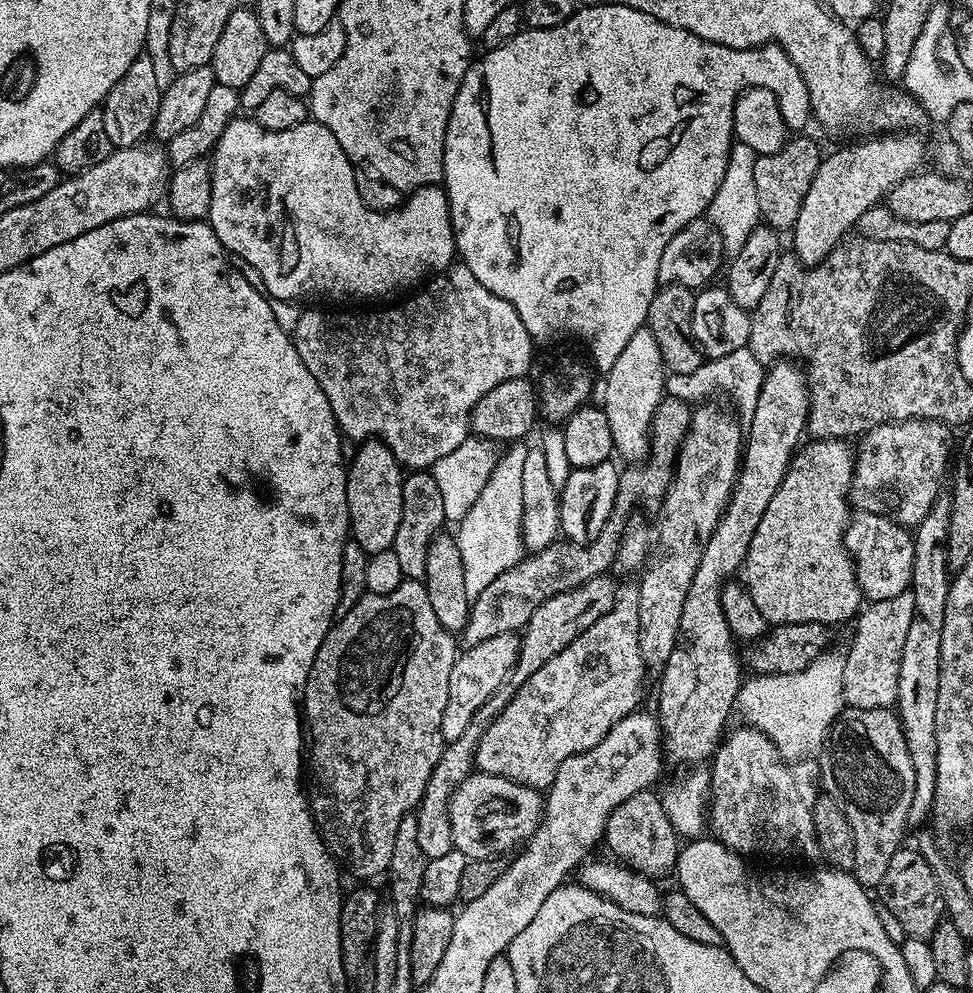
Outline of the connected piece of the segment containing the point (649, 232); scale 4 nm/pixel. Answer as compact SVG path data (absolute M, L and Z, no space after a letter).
M614 2L608 4L592 4L589 8L584 6L577 7L576 13L569 20L562 22L553 28L530 28L525 27L512 40L506 41L502 46L489 48L483 53L485 56L473 59L472 64L466 70L462 78L462 86L458 86L458 94L454 98L454 106L450 110L450 118L446 126L446 142L444 143L444 178L442 187L444 193L448 195L448 205L450 206L450 218L452 219L452 233L456 239L456 250L459 259L490 290L490 294L498 294L498 298L506 298L514 310L522 318L522 326L531 334L533 341L537 345L548 344L551 340L556 340L559 336L577 336L580 340L585 340L592 347L592 360L595 371L600 374L606 374L614 362L618 362L618 354L622 354L622 349L626 342L630 340L633 334L639 328L645 327L650 310L650 302L654 298L657 287L660 284L658 278L658 262L662 262L662 250L666 250L666 242L682 230L690 222L701 219L707 213L710 202L722 184L722 174L726 170L728 155L734 143L732 135L732 119L734 118L734 106L740 93L744 91L744 76L752 76L752 88L756 88L756 80L768 80L768 76L776 76L772 68L788 68L788 57L784 55L781 48L775 44L765 44L763 48L731 48L710 42L706 38L698 38L698 34L690 34L681 28L670 26L642 10L634 10L630 6L618 6Z

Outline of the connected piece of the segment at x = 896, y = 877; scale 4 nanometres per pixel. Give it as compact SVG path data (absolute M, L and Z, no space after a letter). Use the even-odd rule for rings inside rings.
M901 846L890 858L890 867L878 889L878 900L898 918L902 925L905 937L913 940L927 940L934 934L934 930L945 919L945 909L942 894L939 893L938 882L931 872L930 864L926 858L912 846Z

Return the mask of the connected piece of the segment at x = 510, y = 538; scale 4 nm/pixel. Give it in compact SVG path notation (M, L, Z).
M516 442L508 453L497 459L482 494L478 494L474 506L466 513L466 518L458 521L454 539L458 552L462 554L462 570L466 577L466 598L474 601L498 574L506 574L520 560L524 559L524 535L522 534L522 465L525 462L529 445Z

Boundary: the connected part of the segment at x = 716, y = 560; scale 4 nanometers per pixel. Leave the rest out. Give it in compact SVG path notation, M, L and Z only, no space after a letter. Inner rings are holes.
M792 362L773 363L764 373L762 390L758 394L758 406L754 406L754 414L746 424L746 439L742 444L742 459L736 473L736 483L732 485L728 505L720 513L720 521L710 534L707 544L704 545L698 570L694 570L694 578L690 582L686 602L682 602L682 618L678 626L676 645L674 650L670 650L670 658L666 658L666 666L662 670L661 676L664 677L660 680L660 697L656 700L655 711L660 721L662 752L669 765L700 766L715 756L722 733L725 731L724 723L727 722L728 715L733 715L742 675L740 676L740 664L736 661L736 652L732 649L734 637L730 626L726 626L726 614L722 610L720 590L725 582L735 577L732 576L735 572L737 575L743 569L750 538L754 538L754 530L758 530L758 522L762 522L762 514L766 514L766 506L770 506L770 498L774 498L778 486L782 486L784 475L788 473L788 463L801 447L800 435L802 437L805 435L807 426L808 382L805 373Z

